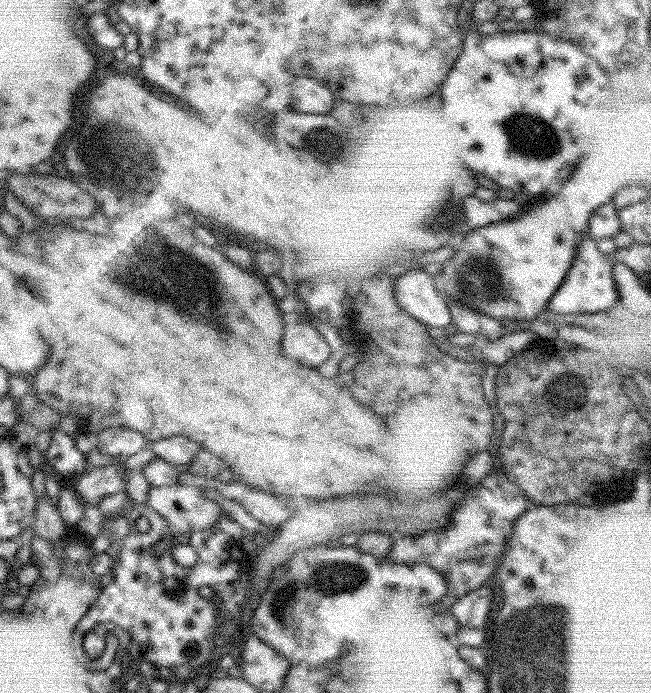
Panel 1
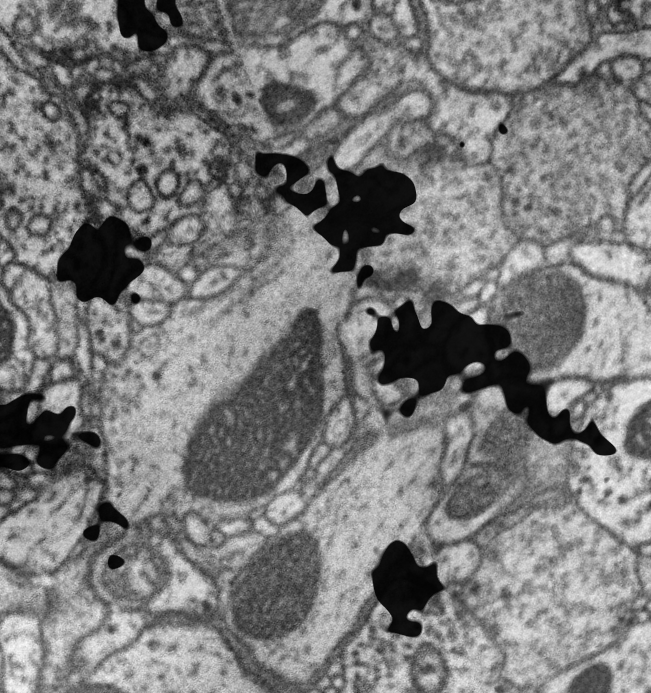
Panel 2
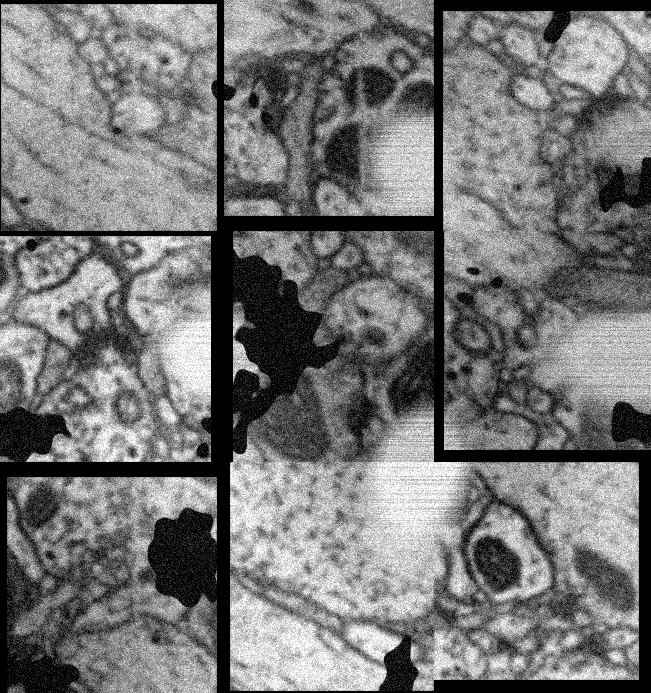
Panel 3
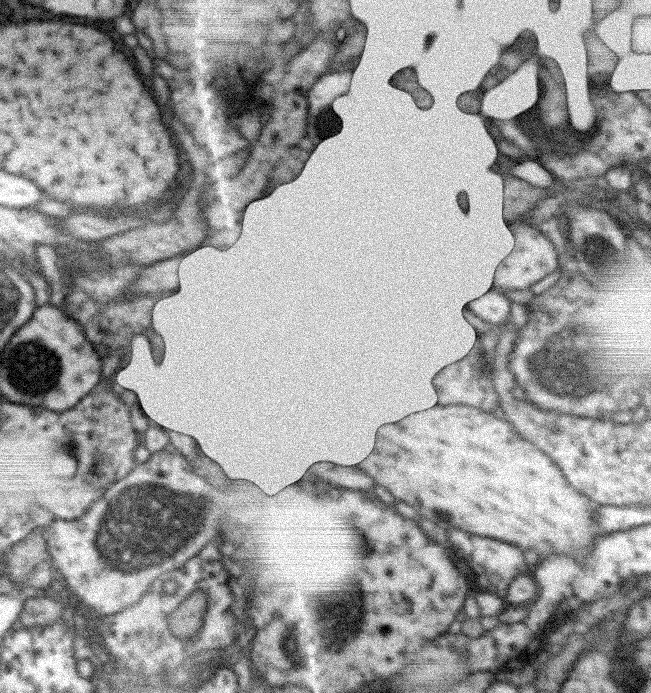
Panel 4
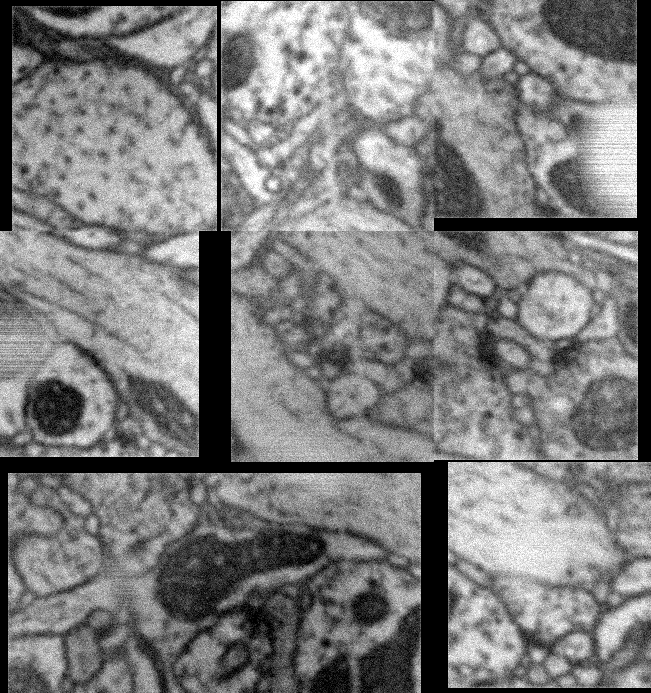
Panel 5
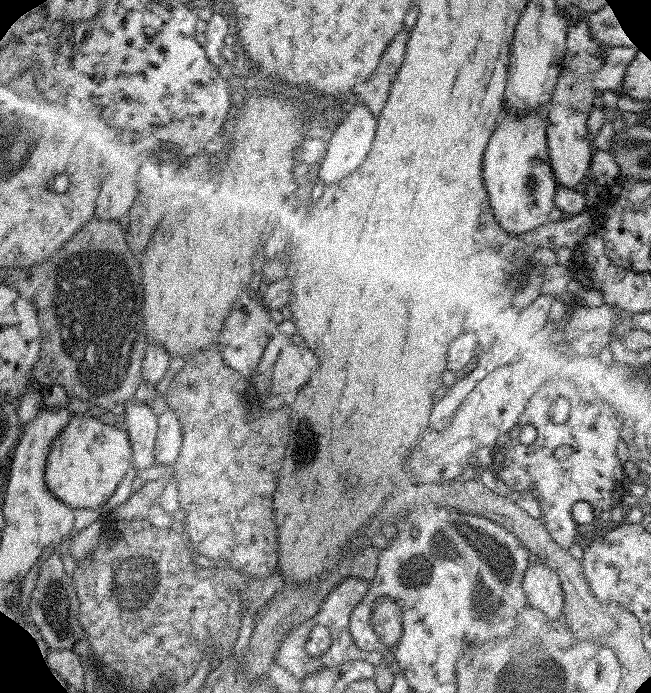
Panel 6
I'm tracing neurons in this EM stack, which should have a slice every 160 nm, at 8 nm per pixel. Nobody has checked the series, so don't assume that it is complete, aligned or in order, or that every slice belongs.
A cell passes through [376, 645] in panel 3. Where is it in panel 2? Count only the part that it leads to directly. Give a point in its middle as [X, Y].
[284, 507]

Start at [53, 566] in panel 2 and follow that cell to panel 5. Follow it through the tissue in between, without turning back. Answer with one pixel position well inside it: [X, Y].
[70, 403]

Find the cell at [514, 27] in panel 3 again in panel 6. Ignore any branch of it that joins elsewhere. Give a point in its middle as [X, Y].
[141, 423]

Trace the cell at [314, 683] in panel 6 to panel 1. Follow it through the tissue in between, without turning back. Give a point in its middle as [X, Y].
[473, 610]

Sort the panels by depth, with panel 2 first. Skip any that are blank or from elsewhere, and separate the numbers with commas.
2, 1, 6, 3, 5, 4

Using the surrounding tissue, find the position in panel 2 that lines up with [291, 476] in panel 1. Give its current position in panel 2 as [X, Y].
[294, 213]

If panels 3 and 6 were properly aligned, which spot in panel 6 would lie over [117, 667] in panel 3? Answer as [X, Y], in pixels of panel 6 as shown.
[219, 238]

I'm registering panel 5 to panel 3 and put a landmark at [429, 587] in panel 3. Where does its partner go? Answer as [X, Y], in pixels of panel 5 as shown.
[193, 188]

